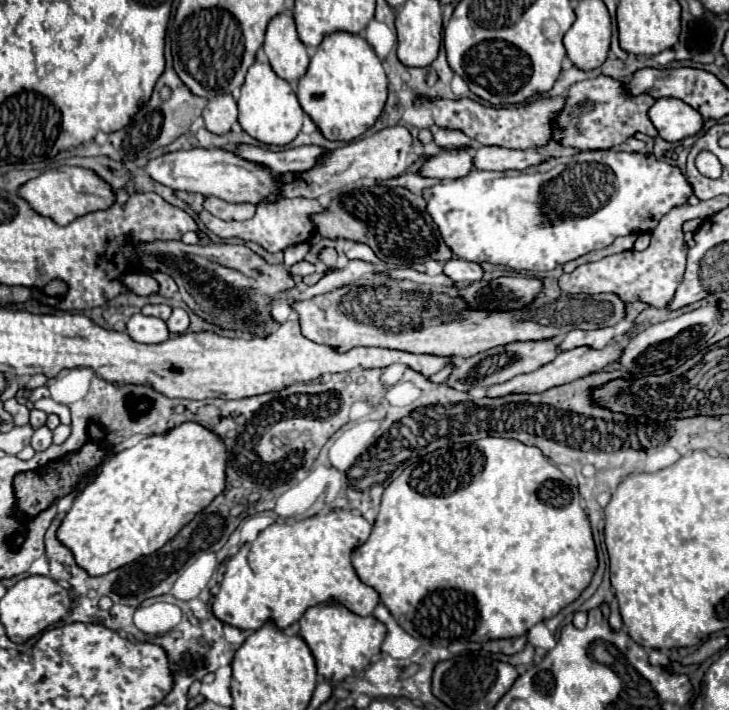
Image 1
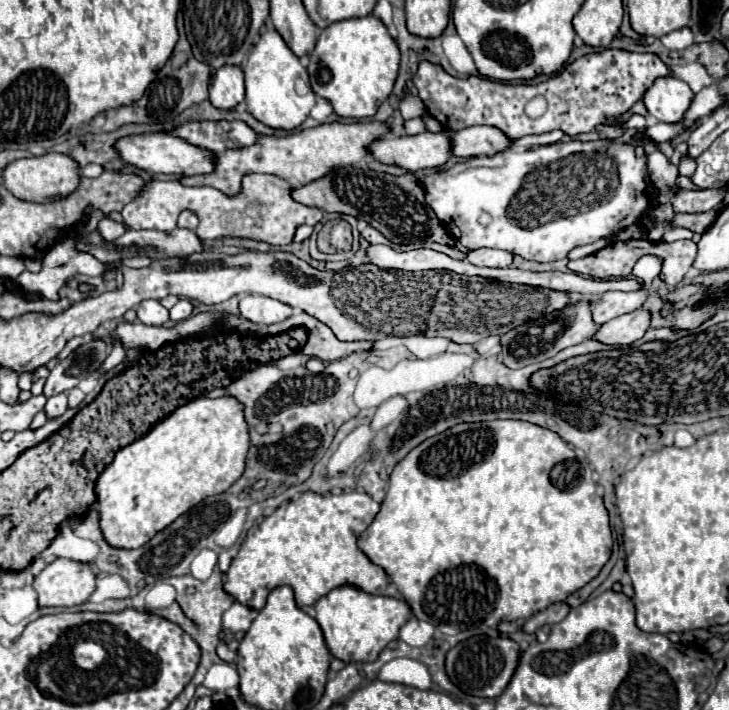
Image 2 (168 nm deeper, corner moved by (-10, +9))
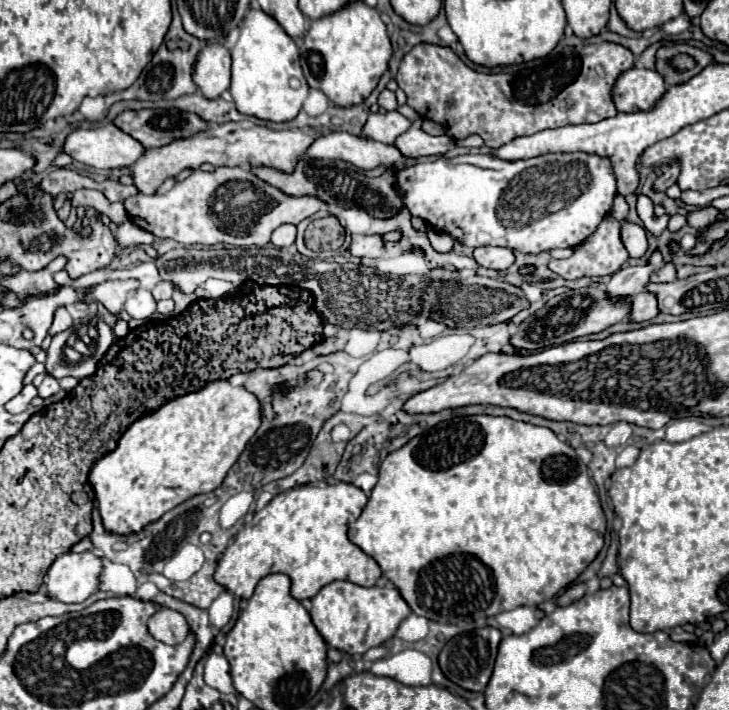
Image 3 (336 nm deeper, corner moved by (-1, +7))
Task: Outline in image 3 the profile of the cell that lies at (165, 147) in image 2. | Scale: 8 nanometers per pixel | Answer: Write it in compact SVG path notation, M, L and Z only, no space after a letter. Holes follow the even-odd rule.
M106 123L96 129L74 129L62 147L74 161L96 169L130 167L144 151L144 147L120 131L116 125Z

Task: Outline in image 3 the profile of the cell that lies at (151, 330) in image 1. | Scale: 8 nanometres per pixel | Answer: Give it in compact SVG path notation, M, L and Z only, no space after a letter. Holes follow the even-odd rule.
M138 289L126 299L124 309L134 319L150 319L156 313L156 301L148 289Z

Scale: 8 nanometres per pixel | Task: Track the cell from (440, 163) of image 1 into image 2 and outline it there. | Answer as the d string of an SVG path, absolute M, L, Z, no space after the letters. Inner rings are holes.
M449 131L421 133L415 137L385 137L371 145L373 159L393 163L409 171L443 167L451 157Z

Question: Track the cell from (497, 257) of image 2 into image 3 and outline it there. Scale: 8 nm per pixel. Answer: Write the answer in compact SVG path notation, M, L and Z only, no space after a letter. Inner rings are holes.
M478 247L474 249L474 259L486 269L508 269L514 263L514 251L506 247Z

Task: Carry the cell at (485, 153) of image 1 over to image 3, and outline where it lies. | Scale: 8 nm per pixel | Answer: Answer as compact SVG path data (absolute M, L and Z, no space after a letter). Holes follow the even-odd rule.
M416 119L412 127L398 135L394 141L394 147L402 153L406 159L416 159L416 157L430 157L430 155L444 155L448 153L450 147L454 147L452 139L448 135L442 137L432 137L420 129L422 119Z

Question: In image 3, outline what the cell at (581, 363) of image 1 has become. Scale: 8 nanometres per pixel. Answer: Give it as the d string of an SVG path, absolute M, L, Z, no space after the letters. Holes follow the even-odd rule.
M642 291L632 299L632 321L650 321L652 317L656 317L660 313L658 309L658 299L654 299L654 295L650 295L650 291Z

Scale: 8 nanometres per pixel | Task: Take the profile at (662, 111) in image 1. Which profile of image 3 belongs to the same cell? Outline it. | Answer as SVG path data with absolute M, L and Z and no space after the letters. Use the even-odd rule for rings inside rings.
M632 67L618 75L618 83L614 83L614 107L624 113L648 111L654 103L664 95L666 85L664 79L644 67Z

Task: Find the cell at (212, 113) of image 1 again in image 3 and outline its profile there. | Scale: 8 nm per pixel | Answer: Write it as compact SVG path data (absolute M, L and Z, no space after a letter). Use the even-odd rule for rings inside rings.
M208 43L198 53L194 83L208 99L220 97L230 87L230 51L224 43Z

